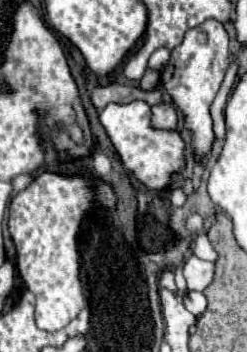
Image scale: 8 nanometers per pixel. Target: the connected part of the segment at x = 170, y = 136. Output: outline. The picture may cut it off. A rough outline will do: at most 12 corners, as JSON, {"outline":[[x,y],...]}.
{"outline":[[145,101],[99,113],[121,163],[149,189],[185,169],[177,129]]}

